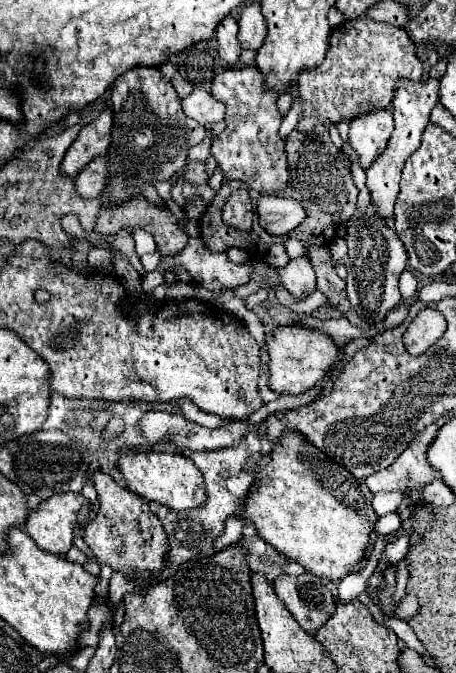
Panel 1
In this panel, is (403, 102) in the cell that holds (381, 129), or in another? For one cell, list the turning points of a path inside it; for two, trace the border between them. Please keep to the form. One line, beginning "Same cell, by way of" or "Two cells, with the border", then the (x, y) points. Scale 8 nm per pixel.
Two cells, with the border (366, 171), (374, 163), (375, 158), (386, 148), (387, 142), (393, 133), (394, 109), (392, 109), (391, 104)

